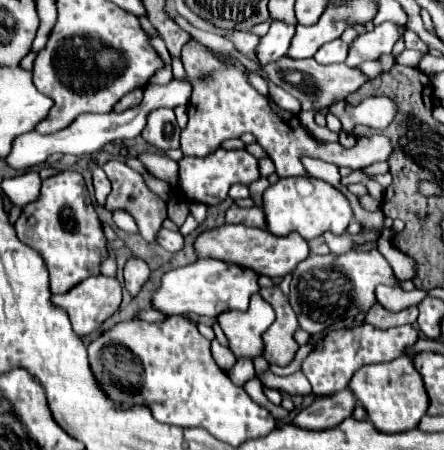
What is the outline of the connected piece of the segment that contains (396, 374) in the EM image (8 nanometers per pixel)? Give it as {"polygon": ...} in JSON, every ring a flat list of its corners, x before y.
{"polygon":[[400,356,386,364,362,366,350,380,350,388,358,402,366,408,370,422,382,432,412,430,412,426,418,426,428,410,428,392,424,390,424,380,420,378,420,372,414,370,408,356]]}

